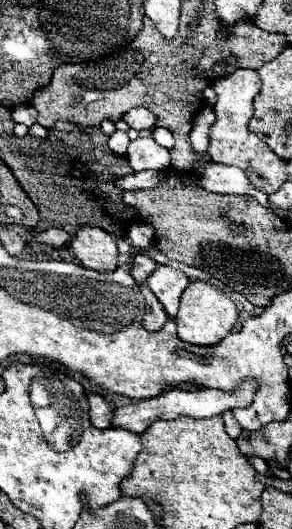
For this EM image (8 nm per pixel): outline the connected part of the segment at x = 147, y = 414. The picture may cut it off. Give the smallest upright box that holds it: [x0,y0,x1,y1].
[112,378,258,434]

